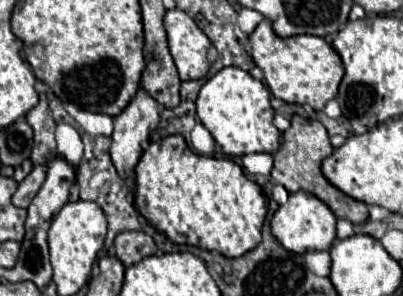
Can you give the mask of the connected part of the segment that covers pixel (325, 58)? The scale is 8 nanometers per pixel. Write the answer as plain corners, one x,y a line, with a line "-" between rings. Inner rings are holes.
262,19
256,31
250,35
252,59
264,71
266,87
276,99
286,103
308,103
314,111
322,111
324,105
336,97
338,85
344,77
340,55
322,37
296,35
282,39
272,31
272,23

